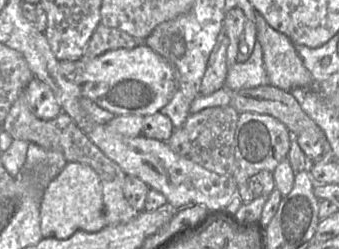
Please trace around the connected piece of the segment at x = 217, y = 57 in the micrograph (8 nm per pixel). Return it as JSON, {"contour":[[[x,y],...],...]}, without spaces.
{"contour":[[[223,23],[222,29],[217,36],[215,46],[208,58],[206,71],[200,88],[200,93],[202,95],[210,95],[225,85],[228,71],[226,66],[227,45],[228,37],[225,34]]]}

